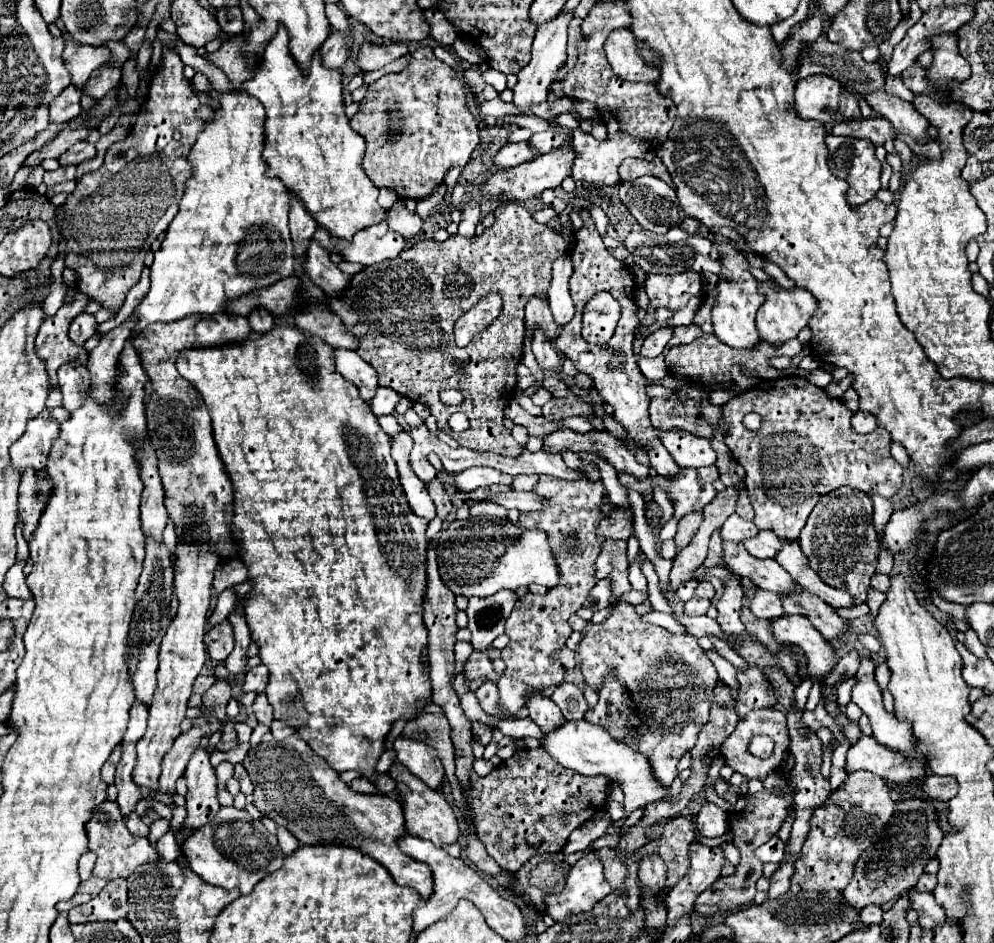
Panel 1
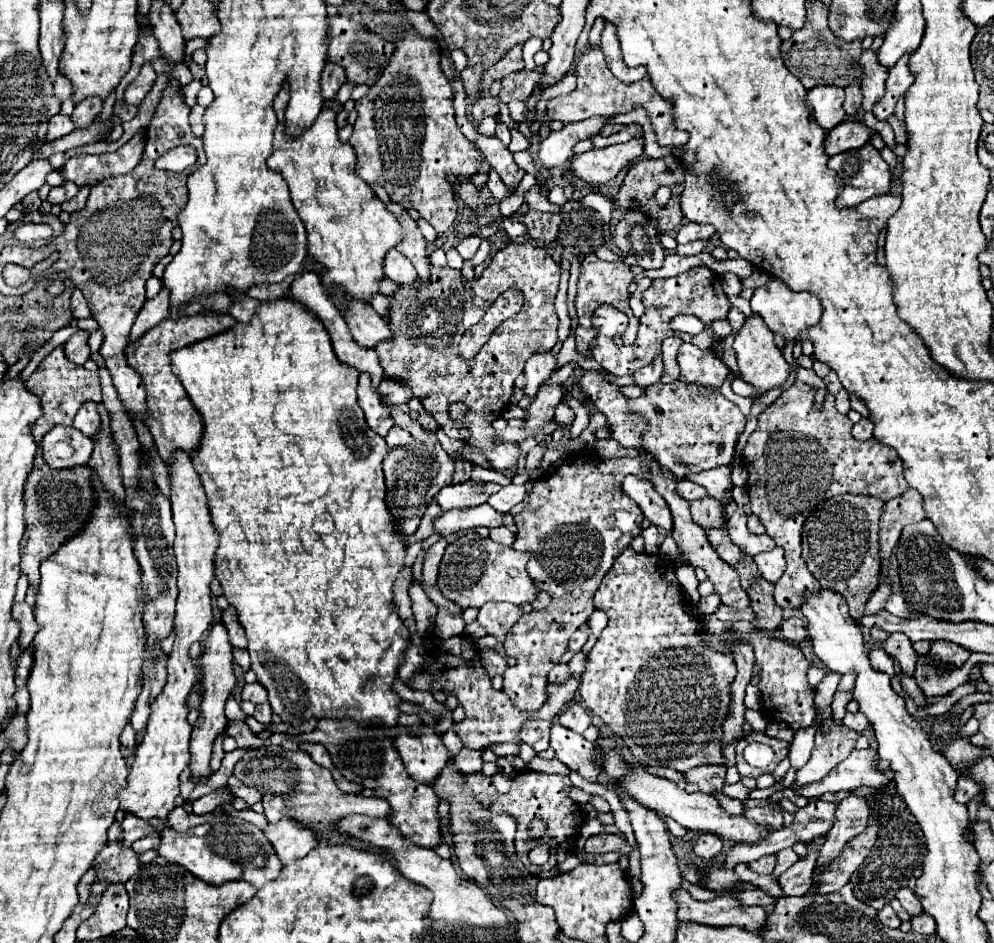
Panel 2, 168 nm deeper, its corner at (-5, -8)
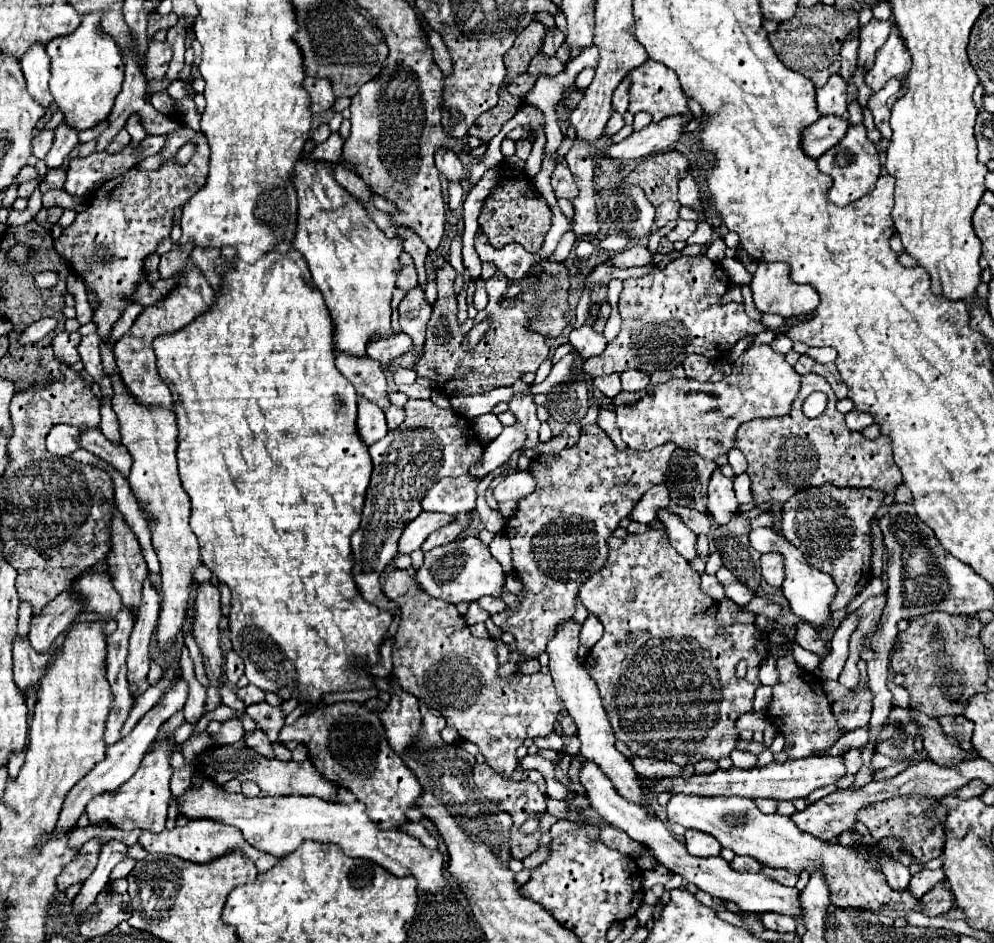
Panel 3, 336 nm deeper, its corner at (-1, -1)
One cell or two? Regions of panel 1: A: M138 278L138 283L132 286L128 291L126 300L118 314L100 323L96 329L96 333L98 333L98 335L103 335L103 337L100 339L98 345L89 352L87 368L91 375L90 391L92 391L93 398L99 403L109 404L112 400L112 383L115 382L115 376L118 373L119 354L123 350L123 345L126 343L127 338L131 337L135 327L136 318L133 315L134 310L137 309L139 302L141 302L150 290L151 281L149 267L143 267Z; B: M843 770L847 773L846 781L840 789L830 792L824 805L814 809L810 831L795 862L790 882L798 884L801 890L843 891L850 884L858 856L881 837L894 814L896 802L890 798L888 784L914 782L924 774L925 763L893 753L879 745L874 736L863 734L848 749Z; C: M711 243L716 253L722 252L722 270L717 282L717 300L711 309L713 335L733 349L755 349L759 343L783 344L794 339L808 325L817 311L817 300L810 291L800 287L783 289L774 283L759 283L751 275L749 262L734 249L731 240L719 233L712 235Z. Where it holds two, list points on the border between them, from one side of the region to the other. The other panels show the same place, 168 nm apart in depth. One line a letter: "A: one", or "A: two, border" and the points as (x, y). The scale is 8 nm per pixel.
A: two, border (132, 313), (118, 323), (103, 335)
B: two, border (847, 773), (856, 770), (869, 770), (888, 783)
C: two, border (759, 283), (757, 285), (758, 291), (764, 298), (756, 310), (754, 324), (761, 341)

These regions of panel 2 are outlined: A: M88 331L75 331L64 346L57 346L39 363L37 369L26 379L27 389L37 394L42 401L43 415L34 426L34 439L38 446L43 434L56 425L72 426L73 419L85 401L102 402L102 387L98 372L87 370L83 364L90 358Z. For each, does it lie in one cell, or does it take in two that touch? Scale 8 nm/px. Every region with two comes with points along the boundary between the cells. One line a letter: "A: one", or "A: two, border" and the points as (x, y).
A: two, border (64, 346), (65, 355), (82, 365)

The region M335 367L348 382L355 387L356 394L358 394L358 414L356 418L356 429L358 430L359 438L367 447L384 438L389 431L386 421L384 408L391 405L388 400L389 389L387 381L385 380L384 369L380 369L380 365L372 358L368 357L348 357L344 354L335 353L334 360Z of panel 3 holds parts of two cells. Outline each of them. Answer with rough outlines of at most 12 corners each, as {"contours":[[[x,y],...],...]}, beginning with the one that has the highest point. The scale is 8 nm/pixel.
{"contours":[[[335,353],[337,370],[358,396],[391,405],[384,369],[372,358]],[[358,397],[356,429],[367,447],[390,432],[383,409]]]}

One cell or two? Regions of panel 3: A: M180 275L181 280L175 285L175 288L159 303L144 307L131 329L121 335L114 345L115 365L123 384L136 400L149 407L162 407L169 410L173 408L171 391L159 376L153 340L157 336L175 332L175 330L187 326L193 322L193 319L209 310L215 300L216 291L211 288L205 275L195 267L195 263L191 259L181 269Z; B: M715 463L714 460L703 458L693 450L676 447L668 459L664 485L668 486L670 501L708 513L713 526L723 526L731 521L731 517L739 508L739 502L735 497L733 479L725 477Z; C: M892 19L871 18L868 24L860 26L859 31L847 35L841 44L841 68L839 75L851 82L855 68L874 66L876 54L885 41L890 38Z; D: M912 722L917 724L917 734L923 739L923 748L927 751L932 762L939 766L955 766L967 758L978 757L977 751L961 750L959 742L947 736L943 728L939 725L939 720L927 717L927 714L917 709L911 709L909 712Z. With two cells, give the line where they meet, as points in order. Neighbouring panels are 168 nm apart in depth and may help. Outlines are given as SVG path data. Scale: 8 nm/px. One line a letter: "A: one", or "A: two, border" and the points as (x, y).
A: one
B: two, border (717, 466), (710, 475), (707, 484), (706, 509), (708, 512)
C: two, border (858, 31), (858, 48), (858, 65)
D: one

